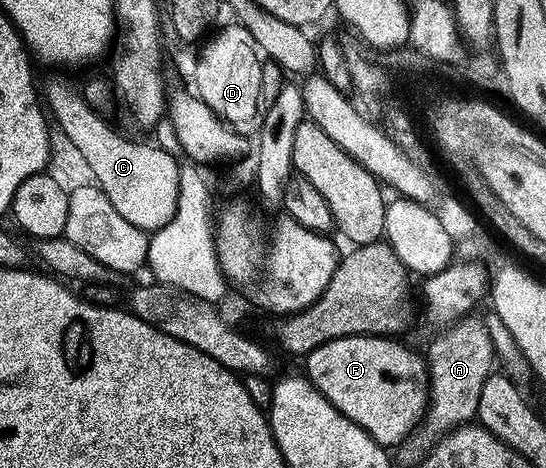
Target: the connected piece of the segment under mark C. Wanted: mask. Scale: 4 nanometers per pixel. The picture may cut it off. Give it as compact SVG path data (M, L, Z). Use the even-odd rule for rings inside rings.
M51 80L47 88L43 90L46 107L54 125L63 134L70 139L74 148L81 151L82 155L88 161L88 165L95 170L97 185L100 186L103 193L109 198L111 204L117 209L120 216L133 226L142 231L152 234L159 228L165 227L171 222L175 214L175 208L178 207L179 196L179 176L181 175L180 161L176 161L176 155L172 151L167 151L160 145L145 144L135 142L121 136L102 116L100 111L90 106L82 93L73 88L69 83L63 80Z

